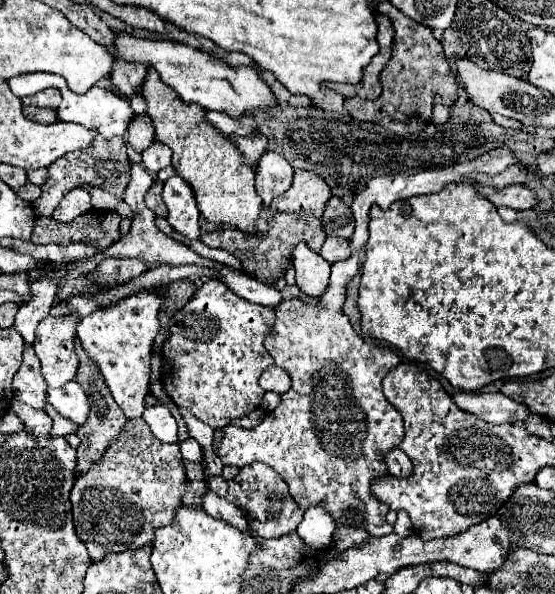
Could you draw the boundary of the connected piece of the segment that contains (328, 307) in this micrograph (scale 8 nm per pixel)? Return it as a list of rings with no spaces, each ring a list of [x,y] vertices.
[[[502,146],[502,148],[494,148],[494,150],[486,152],[482,158],[479,158],[479,164],[478,159],[474,159],[468,162],[456,162],[456,164],[444,166],[440,170],[424,170],[424,172],[418,172],[412,176],[376,176],[368,182],[368,186],[354,198],[354,202],[350,206],[352,214],[354,214],[354,222],[356,222],[354,234],[350,238],[352,254],[344,262],[332,264],[328,290],[324,290],[324,294],[318,298],[318,304],[308,304],[300,298],[288,298],[288,300],[282,300],[274,308],[276,310],[276,322],[274,322],[276,336],[266,338],[266,350],[272,354],[274,364],[284,368],[290,374],[292,386],[282,396],[280,404],[256,428],[244,430],[238,426],[228,426],[224,430],[224,438],[222,438],[222,444],[218,450],[218,456],[224,464],[242,468],[246,464],[252,464],[254,460],[264,462],[264,464],[272,466],[280,474],[280,478],[288,484],[290,496],[298,502],[298,506],[302,510],[308,510],[310,506],[320,504],[334,516],[336,526],[342,526],[344,510],[358,508],[364,516],[364,520],[360,524],[356,524],[358,528],[364,528],[372,536],[386,536],[386,534],[394,532],[394,528],[386,522],[388,506],[384,506],[370,494],[370,482],[374,478],[378,478],[380,474],[388,474],[386,464],[384,464],[384,454],[390,448],[398,446],[404,436],[400,412],[384,398],[384,392],[382,392],[382,378],[388,370],[392,370],[394,366],[400,364],[400,356],[378,342],[366,342],[364,338],[360,338],[354,332],[348,316],[342,312],[342,304],[346,298],[346,286],[358,272],[358,262],[360,262],[358,254],[366,246],[366,240],[368,240],[368,212],[370,212],[372,204],[388,208],[392,202],[398,202],[398,200],[406,200],[406,198],[420,196],[420,194],[440,192],[448,182],[456,182],[458,178],[472,172],[482,172],[488,176],[502,174],[504,170],[508,170],[508,166],[512,166],[512,162],[520,162],[520,160],[516,158],[516,154],[510,148]]]

